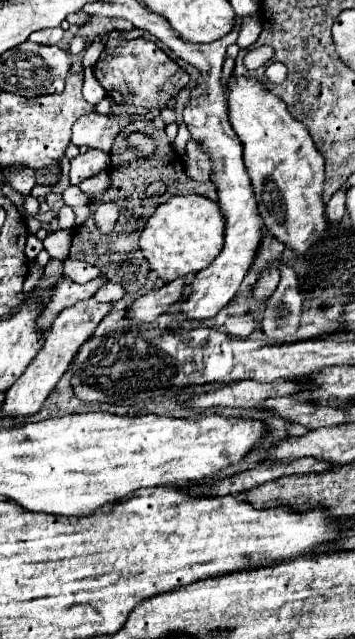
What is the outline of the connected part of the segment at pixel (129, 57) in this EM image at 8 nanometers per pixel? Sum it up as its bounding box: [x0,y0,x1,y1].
[94,31,190,109]

